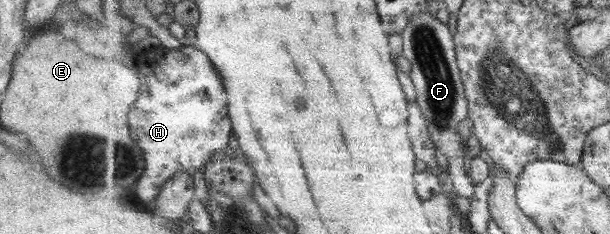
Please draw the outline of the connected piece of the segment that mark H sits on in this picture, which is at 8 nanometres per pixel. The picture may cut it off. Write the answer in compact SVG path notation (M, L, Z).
M161 45L161 52L165 54L161 66L145 68L143 56L137 61L136 69L143 86L129 116L132 137L144 150L146 162L146 171L129 196L152 212L156 212L155 201L171 178L181 172L195 174L215 152L229 144L234 134L228 93L209 56L196 46L170 49Z

